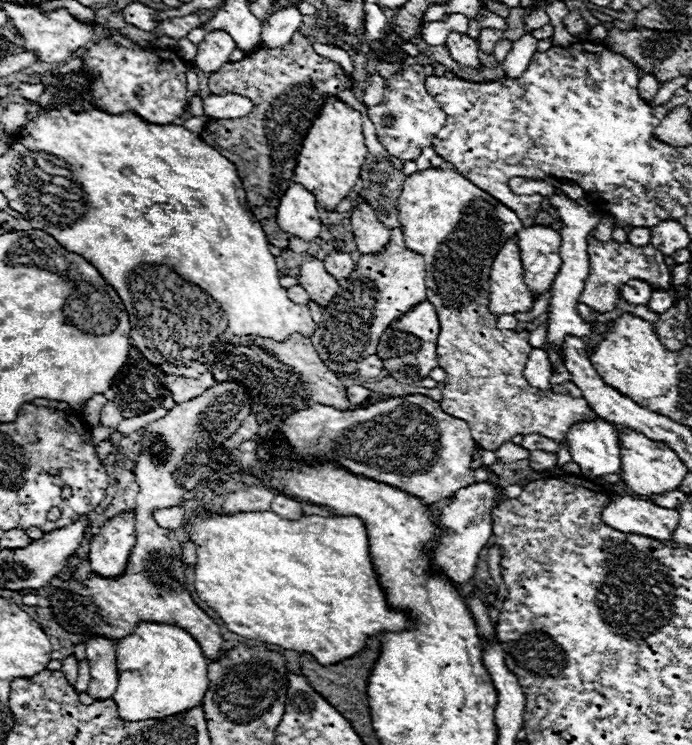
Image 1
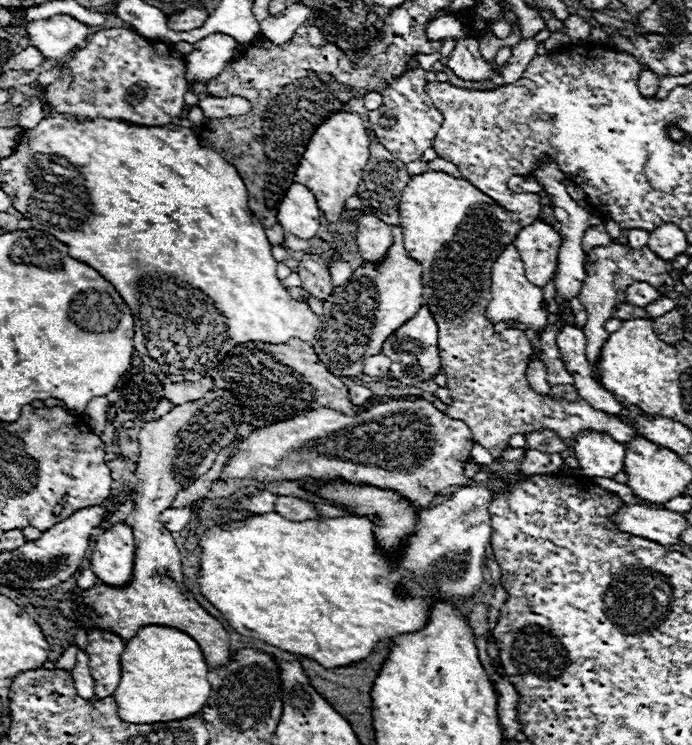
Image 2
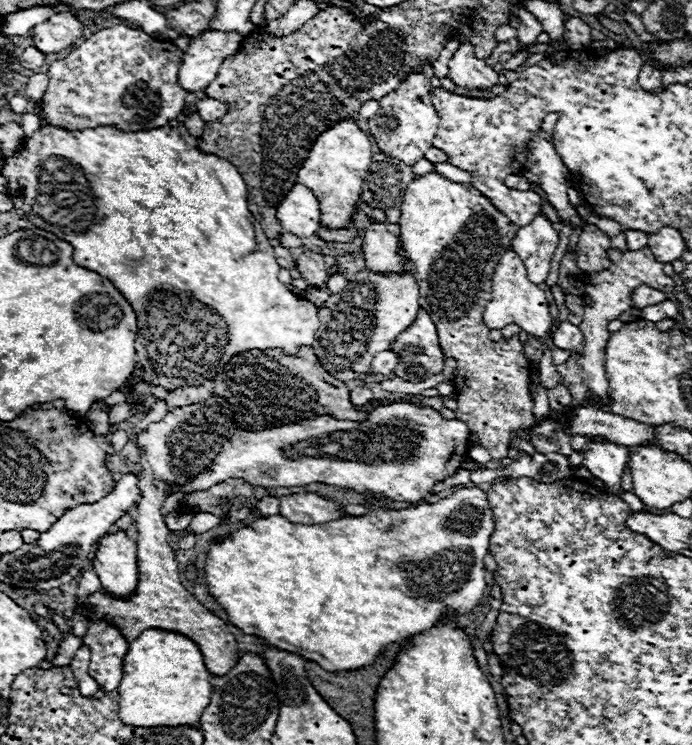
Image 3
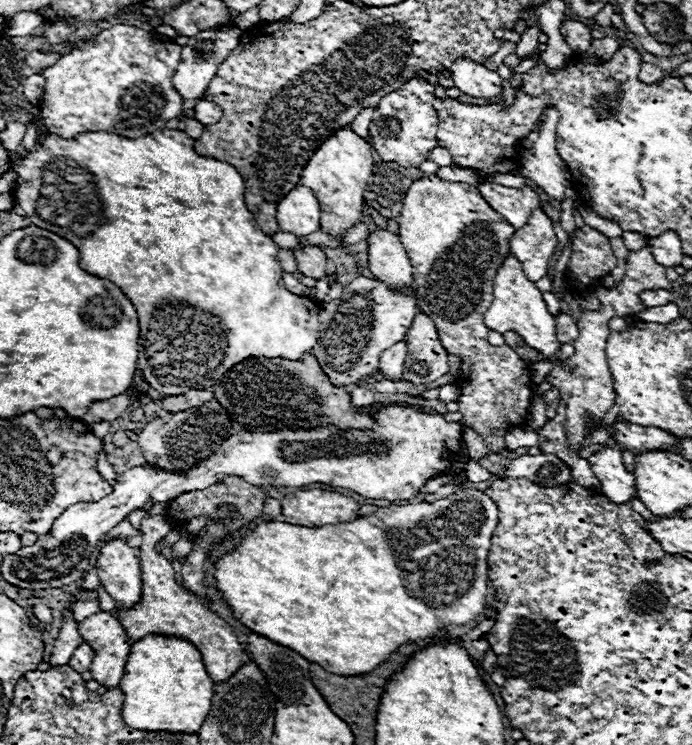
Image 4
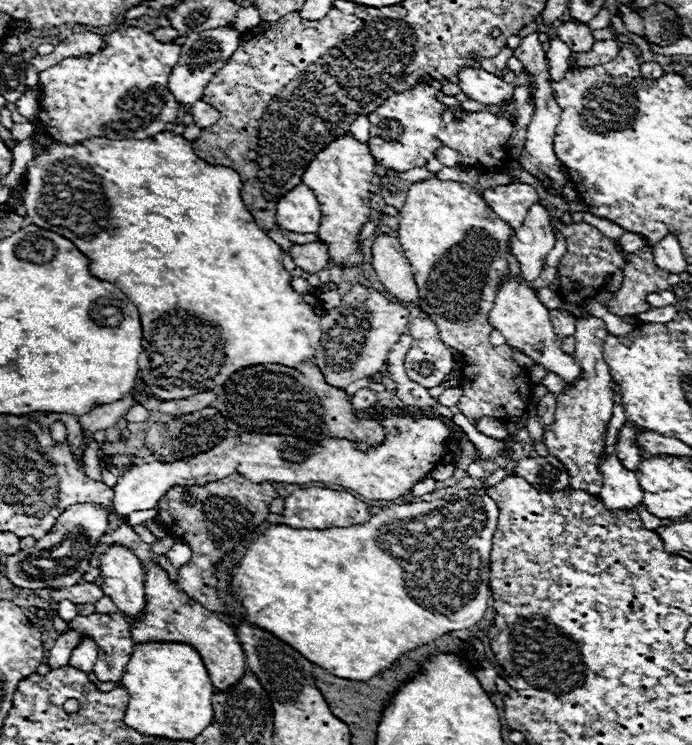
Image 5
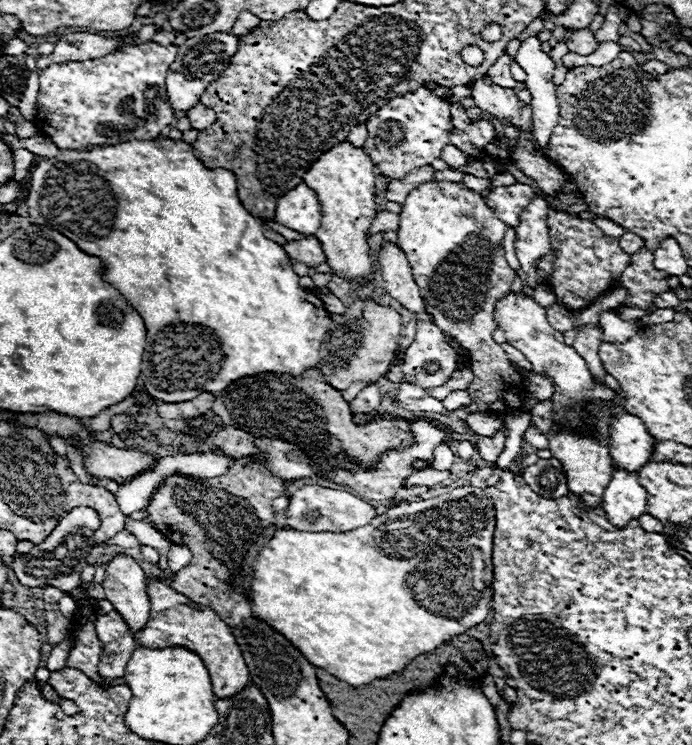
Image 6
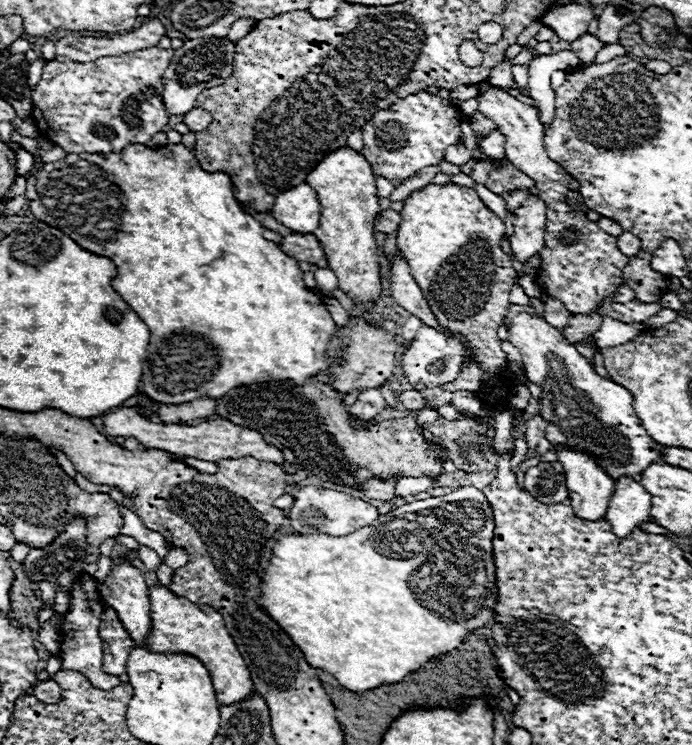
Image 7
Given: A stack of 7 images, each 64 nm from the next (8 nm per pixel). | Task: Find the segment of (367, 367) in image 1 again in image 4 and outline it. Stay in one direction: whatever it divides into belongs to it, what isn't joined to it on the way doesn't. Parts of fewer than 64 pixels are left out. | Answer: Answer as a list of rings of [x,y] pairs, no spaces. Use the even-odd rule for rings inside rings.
[[[396,342],[388,350],[384,350],[384,354],[380,354],[378,370],[388,380],[398,380],[398,378],[402,378],[404,360],[406,360],[406,346],[404,346],[404,342]]]

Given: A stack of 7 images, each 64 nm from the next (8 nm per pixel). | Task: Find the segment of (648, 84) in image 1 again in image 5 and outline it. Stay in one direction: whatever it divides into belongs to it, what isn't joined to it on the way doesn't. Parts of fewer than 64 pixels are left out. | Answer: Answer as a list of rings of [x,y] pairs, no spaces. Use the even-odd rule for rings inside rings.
[[[646,62],[646,64],[640,66],[640,74],[642,74],[642,78],[656,80],[656,78],[660,78],[660,76],[664,74],[664,70],[662,70],[662,66],[656,64],[656,62]]]

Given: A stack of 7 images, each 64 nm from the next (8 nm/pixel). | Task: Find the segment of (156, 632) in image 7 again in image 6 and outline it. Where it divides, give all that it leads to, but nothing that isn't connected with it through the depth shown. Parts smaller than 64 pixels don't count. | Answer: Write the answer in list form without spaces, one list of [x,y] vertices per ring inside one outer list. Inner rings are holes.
[[[150,578],[146,584],[146,592],[150,598],[150,618],[148,618],[146,626],[134,634],[138,646],[146,646],[146,648],[184,646],[184,648],[196,652],[204,660],[204,664],[210,672],[210,678],[214,684],[214,694],[218,698],[234,696],[250,682],[248,666],[244,664],[240,646],[236,644],[232,630],[220,620],[220,616],[214,610],[210,610],[202,604],[196,604],[190,598],[186,598],[184,594],[172,590],[162,578]]]

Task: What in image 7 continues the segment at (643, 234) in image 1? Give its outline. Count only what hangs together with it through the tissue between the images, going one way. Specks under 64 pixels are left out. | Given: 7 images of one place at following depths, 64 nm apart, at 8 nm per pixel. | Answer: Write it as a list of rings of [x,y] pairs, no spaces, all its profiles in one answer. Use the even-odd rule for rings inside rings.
[[[624,232],[622,236],[618,236],[618,246],[620,246],[620,252],[626,254],[626,256],[636,256],[640,252],[640,238],[636,238],[634,234],[628,234]]]

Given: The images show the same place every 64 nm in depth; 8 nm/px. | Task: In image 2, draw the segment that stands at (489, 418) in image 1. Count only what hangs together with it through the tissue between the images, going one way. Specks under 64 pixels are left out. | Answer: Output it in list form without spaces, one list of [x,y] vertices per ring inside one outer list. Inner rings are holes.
[[[428,170],[428,172],[422,172],[422,174],[416,174],[410,178],[408,186],[404,188],[402,192],[402,198],[400,198],[400,228],[404,232],[404,246],[408,250],[408,254],[412,258],[416,258],[420,264],[422,264],[422,282],[424,282],[424,304],[432,310],[432,316],[438,324],[438,350],[440,350],[440,358],[442,358],[442,370],[446,374],[446,384],[448,384],[448,392],[450,392],[450,398],[452,398],[452,404],[446,404],[446,414],[456,418],[456,420],[462,420],[468,424],[468,428],[472,430],[472,438],[476,444],[484,446],[494,458],[500,458],[502,456],[502,450],[508,446],[508,440],[510,436],[514,434],[530,434],[530,432],[536,432],[536,430],[552,430],[554,434],[558,434],[560,438],[572,438],[574,434],[582,432],[582,430],[598,430],[598,432],[608,432],[616,442],[628,442],[630,438],[638,436],[638,432],[632,428],[630,422],[618,418],[618,416],[608,416],[600,410],[594,410],[586,400],[576,400],[576,402],[568,402],[568,400],[558,400],[558,398],[550,398],[550,396],[540,396],[536,394],[530,386],[528,386],[528,380],[526,380],[526,366],[532,358],[532,346],[530,346],[530,340],[526,336],[524,330],[520,330],[520,348],[514,348],[516,344],[516,332],[514,330],[504,330],[504,332],[494,332],[494,324],[488,320],[486,316],[486,306],[490,302],[490,270],[492,270],[492,264],[494,260],[500,256],[500,252],[504,250],[504,246],[512,244],[516,234],[520,232],[520,224],[510,216],[508,210],[504,210],[502,206],[498,206],[498,202],[494,202],[492,198],[488,198],[484,192],[476,190],[476,186],[472,186],[468,180],[464,178],[454,178],[446,172],[434,172],[434,170]]]

